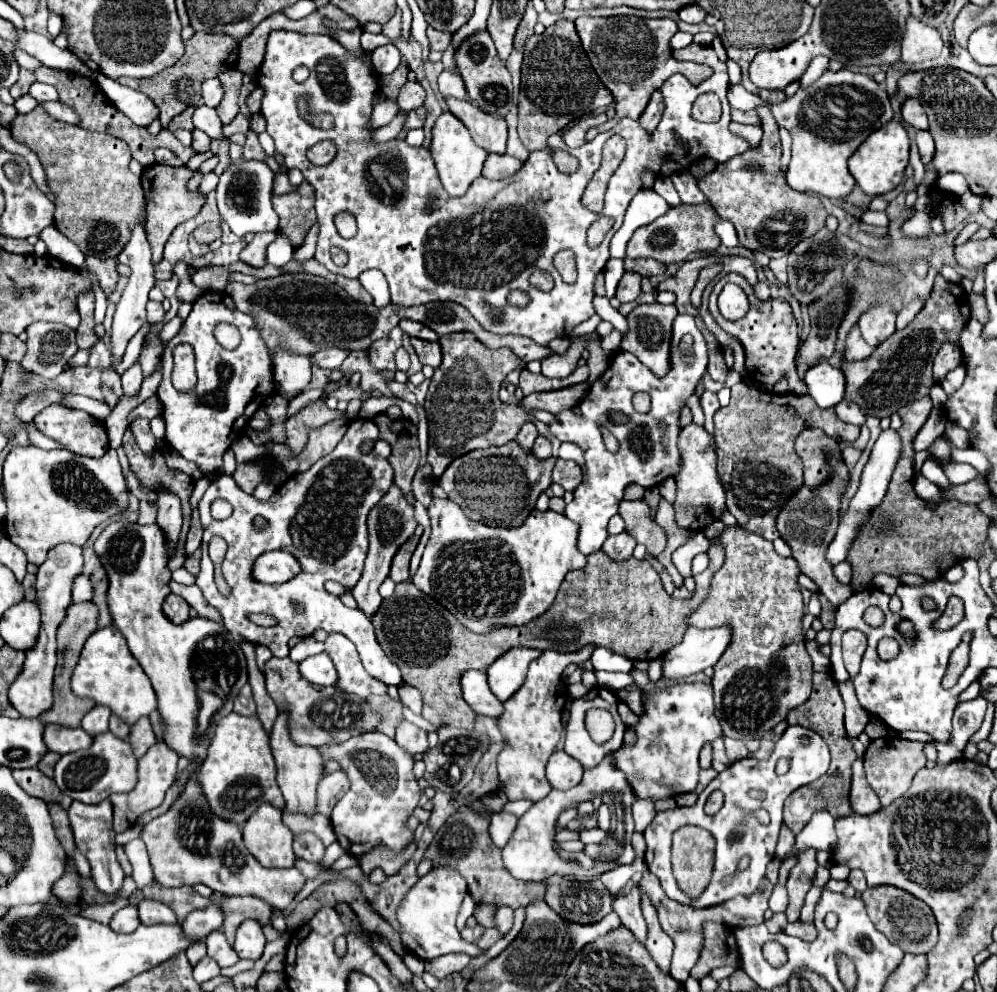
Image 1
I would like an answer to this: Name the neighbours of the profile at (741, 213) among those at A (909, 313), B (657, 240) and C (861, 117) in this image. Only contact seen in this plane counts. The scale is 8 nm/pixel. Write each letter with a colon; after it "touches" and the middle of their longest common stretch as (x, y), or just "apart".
A: apart
B: touches (713, 208)
C: touches (801, 191)

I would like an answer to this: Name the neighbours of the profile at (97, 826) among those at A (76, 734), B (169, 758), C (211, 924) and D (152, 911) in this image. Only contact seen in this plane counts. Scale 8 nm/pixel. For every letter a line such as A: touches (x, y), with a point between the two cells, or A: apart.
A: apart
B: touches (112, 815)
C: apart
D: apart

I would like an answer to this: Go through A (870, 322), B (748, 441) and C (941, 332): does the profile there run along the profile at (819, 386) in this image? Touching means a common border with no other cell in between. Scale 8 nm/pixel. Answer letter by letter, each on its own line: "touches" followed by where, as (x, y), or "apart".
A: apart
B: touches (817, 404)
C: touches (845, 382)

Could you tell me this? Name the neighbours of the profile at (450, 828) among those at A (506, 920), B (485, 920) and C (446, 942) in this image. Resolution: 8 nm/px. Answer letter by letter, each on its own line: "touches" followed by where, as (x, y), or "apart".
A: touches (508, 906)
B: touches (487, 904)
C: touches (456, 872)

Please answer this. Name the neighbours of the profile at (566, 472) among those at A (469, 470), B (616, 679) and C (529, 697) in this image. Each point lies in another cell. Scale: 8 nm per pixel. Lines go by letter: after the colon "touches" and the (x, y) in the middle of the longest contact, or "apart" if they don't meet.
A: touches (552, 470)
B: apart
C: apart

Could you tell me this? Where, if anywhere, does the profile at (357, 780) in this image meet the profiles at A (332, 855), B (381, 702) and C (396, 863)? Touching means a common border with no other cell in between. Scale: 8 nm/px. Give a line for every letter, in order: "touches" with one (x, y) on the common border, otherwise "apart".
A: touches (341, 846)
B: touches (385, 734)
C: touches (388, 848)

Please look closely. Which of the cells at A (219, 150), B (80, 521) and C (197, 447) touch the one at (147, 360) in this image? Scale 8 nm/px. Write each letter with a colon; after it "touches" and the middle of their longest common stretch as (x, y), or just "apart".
A: apart
B: apart
C: touches (161, 355)

